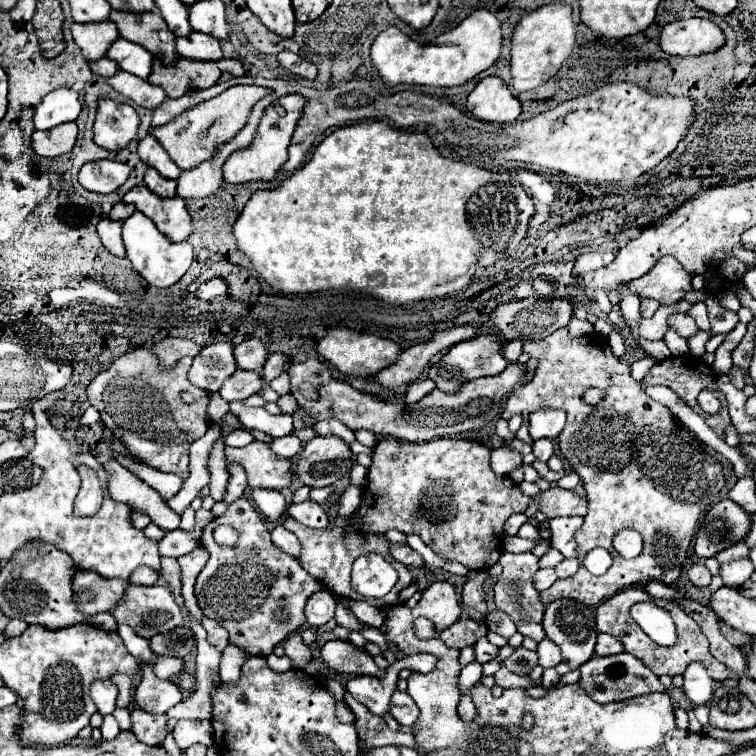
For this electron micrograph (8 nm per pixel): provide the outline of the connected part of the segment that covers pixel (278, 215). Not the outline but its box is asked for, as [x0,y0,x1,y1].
[233,121,535,305]

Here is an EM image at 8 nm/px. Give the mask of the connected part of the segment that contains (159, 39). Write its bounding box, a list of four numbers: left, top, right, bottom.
[109,11,177,63]

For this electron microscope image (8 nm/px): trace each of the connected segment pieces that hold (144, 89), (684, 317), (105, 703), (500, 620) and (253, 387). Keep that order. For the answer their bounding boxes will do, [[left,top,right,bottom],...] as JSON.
[[107,69,167,111],[669,313,697,337],[91,679,117,715],[485,611,517,637],[219,369,263,403]]

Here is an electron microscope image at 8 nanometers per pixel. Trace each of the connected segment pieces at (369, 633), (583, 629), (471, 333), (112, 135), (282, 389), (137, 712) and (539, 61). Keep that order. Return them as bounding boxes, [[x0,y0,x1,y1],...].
[[361,625,389,655],[543,601,597,669],[377,325,481,389],[93,99,139,151],[269,371,289,395],[131,709,169,745],[511,5,575,93]]

